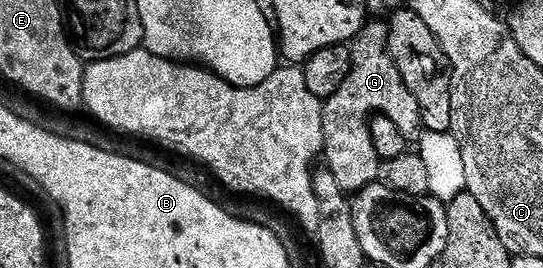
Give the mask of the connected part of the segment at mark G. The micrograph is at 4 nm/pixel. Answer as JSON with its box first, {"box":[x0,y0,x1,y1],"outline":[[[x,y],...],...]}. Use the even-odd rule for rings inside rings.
{"box":[323,22,424,166],"outline":[[[365,22],[364,27],[351,40],[352,64],[350,77],[334,93],[334,97],[323,100],[324,105],[324,149],[323,154],[336,155],[342,166],[352,163],[352,143],[371,144],[370,120],[373,115],[385,115],[406,133],[410,141],[419,140],[424,131],[422,113],[414,93],[406,85],[395,58],[388,51],[388,29],[383,22]]]}

